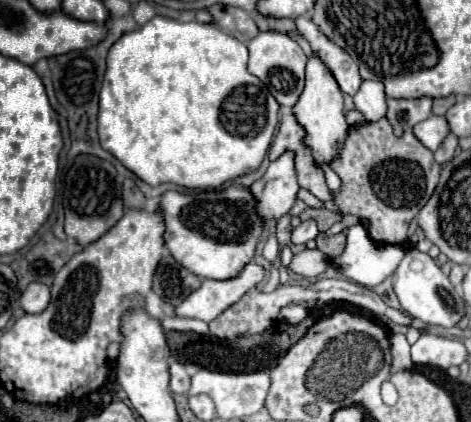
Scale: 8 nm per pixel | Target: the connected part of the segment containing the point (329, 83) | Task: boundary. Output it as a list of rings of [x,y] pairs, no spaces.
[[[315,52],[307,60],[307,84],[299,102],[293,106],[293,114],[297,116],[299,124],[303,124],[307,130],[305,142],[311,146],[317,166],[321,166],[323,162],[331,162],[337,156],[337,148],[347,136],[349,124],[345,122],[343,114],[343,92],[335,76],[331,76],[331,70],[323,64],[323,60],[319,60]]]

